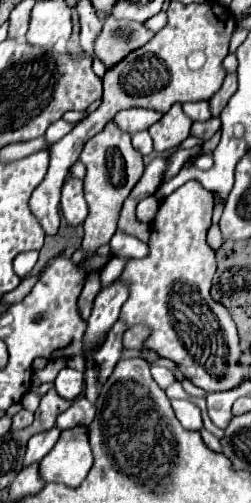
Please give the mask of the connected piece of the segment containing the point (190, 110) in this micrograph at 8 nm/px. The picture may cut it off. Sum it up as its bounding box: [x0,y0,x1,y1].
[184,101,210,121]

